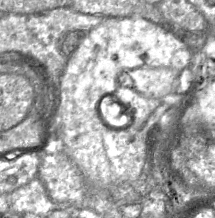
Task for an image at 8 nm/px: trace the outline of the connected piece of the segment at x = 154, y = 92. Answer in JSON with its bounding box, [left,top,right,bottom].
[118,66,180,98]

